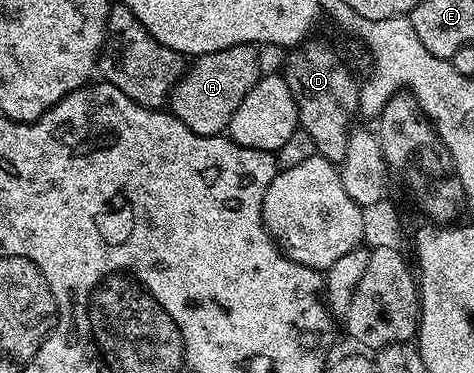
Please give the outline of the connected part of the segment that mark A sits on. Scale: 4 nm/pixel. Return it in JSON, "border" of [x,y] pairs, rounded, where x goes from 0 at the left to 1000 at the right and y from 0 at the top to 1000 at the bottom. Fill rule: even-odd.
{"border":[[[521,115],[468,131],[460,142],[411,150],[361,249],[361,306],[420,362],[473,362],[494,292],[511,282],[511,260],[519,260],[519,249],[527,249],[549,214],[553,182],[540,137],[546,134],[534,118]]]}

